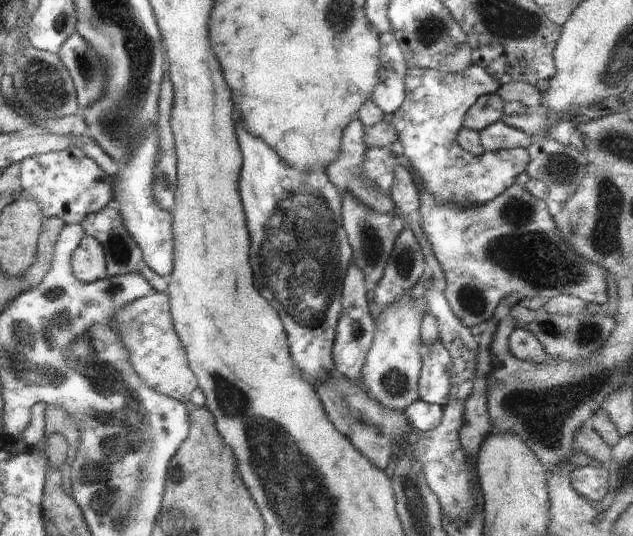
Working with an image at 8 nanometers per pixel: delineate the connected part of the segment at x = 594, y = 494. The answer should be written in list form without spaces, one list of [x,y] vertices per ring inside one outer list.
[[[579,466],[570,473],[571,487],[588,502],[601,501],[607,490],[607,467]]]

